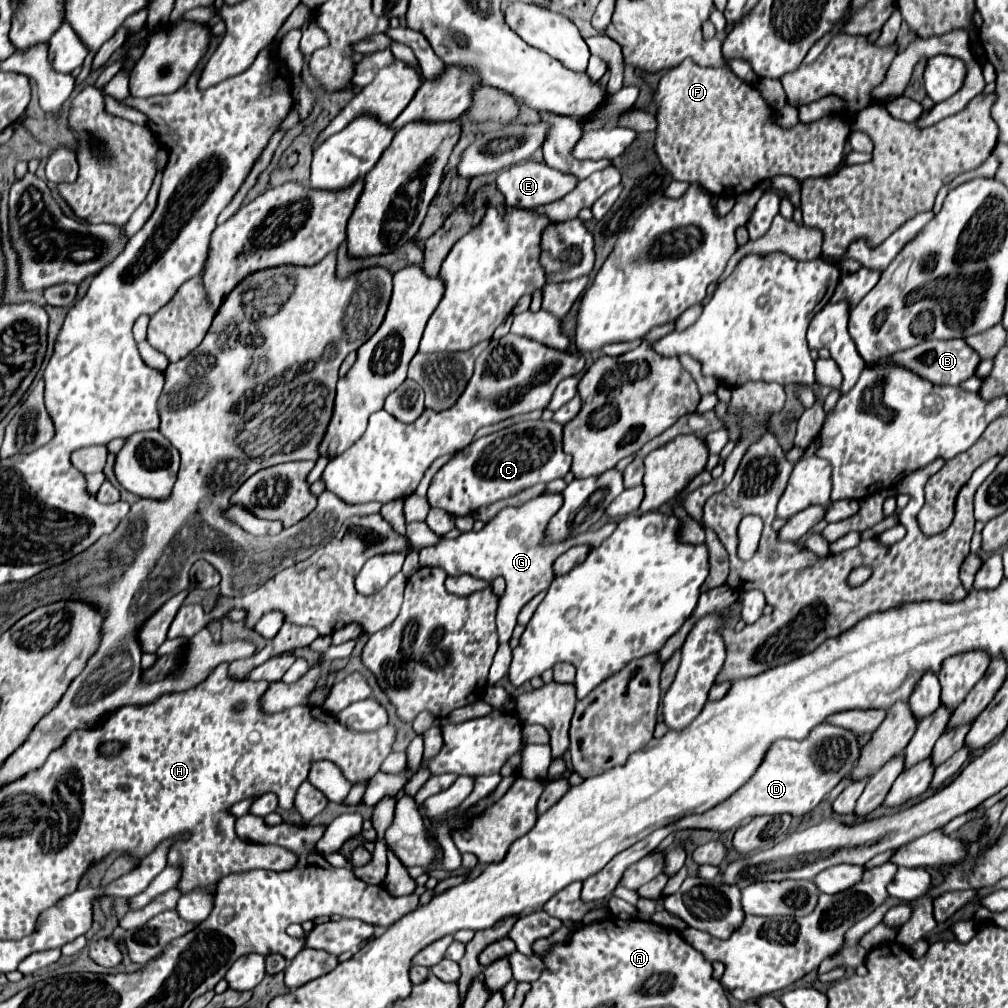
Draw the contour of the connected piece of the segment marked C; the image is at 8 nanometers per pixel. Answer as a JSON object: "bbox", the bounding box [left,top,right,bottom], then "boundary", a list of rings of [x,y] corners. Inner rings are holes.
{"bbox":[430,421,572,517],"boundary":[[[520,421],[498,433],[482,437],[458,451],[432,479],[430,507],[464,517],[500,499],[508,499],[536,483],[548,483],[570,471],[572,457],[562,451],[562,425],[556,421]]]}

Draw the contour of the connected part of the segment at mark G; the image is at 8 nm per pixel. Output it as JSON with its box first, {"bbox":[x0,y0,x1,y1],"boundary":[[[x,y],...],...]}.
{"bbox":[420,493,616,643],"boundary":[[[542,493],[520,507],[506,507],[494,519],[490,519],[480,531],[464,533],[456,539],[440,541],[436,545],[424,547],[420,551],[420,565],[442,567],[448,575],[468,573],[472,577],[492,581],[496,577],[506,579],[506,593],[500,597],[496,614],[497,634],[500,643],[508,643],[516,627],[520,609],[536,597],[540,591],[546,591],[554,581],[554,561],[572,545],[601,545],[616,529],[615,523],[607,523],[597,531],[584,531],[572,539],[560,543],[544,543],[544,531],[550,517],[560,509],[562,493]]]}

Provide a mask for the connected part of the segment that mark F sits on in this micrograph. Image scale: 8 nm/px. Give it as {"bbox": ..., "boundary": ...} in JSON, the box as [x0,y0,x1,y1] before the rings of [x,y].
{"bbox":[654,59,850,197],"boundary":[[[684,59],[660,79],[654,101],[658,105],[656,155],[662,167],[668,169],[676,181],[698,183],[716,197],[736,197],[774,175],[790,175],[800,183],[810,177],[830,175],[842,161],[844,139],[850,133],[848,123],[840,117],[822,117],[814,123],[798,123],[792,129],[782,129],[776,125],[774,111],[754,85],[736,79],[726,67],[700,67],[692,59]]]}

